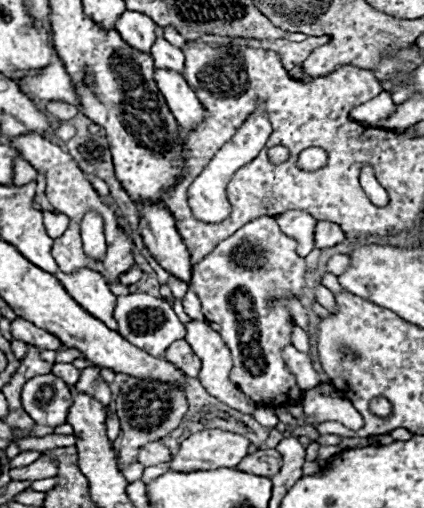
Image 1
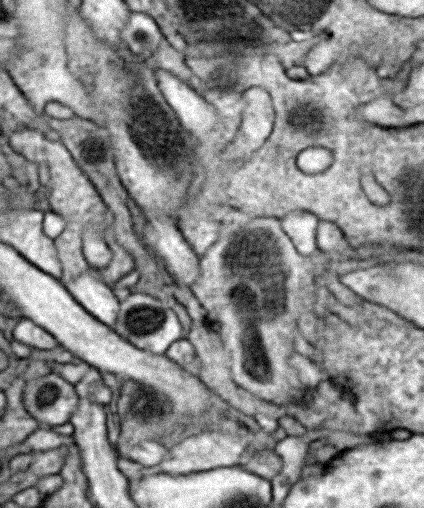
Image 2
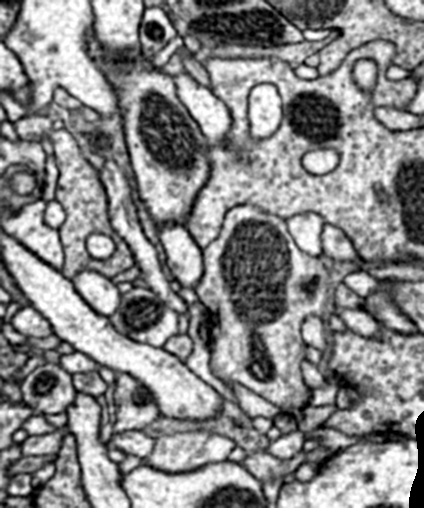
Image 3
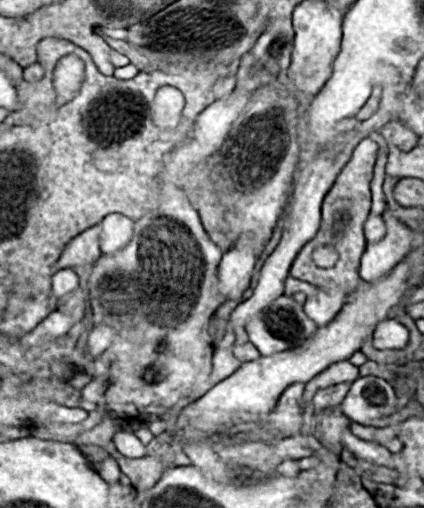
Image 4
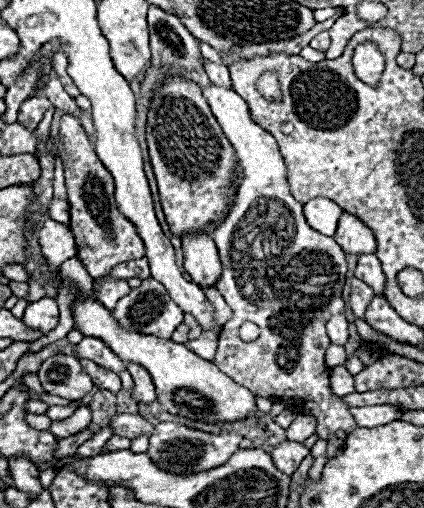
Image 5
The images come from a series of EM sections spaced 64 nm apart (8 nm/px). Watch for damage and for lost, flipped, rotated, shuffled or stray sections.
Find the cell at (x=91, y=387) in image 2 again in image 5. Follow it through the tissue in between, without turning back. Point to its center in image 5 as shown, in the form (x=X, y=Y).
(x=108, y=380)

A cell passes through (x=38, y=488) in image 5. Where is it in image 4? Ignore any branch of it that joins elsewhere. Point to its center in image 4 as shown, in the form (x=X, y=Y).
(x=409, y=492)

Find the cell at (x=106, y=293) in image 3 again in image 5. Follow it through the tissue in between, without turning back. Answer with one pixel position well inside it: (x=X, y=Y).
(x=110, y=291)

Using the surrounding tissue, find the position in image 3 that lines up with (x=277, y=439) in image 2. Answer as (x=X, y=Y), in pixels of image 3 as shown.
(x=271, y=437)

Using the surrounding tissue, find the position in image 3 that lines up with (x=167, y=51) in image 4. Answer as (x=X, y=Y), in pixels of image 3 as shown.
(x=266, y=49)

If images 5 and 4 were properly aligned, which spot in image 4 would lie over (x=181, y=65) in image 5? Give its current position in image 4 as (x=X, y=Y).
(x=256, y=84)

